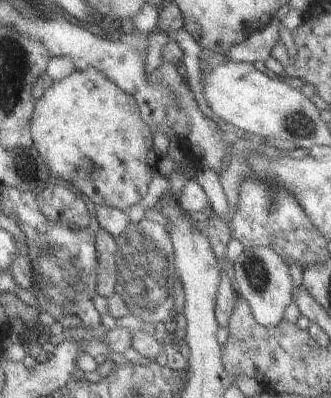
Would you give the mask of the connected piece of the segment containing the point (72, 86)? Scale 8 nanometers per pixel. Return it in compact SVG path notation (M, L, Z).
M87 67L76 70L72 74L61 78L61 80L55 81L52 86L49 86L47 91L43 92L41 97L35 102L28 126L31 147L37 152L37 156L41 158L41 162L47 166L48 176L68 181L71 186L79 190L79 192L81 192L82 195L85 195L95 206L109 206L109 208L127 211L130 206L135 205L136 203L146 203L147 185L149 185L149 182L151 182L151 179L155 176L154 165L159 158L158 152L152 145L151 130L149 130L149 126L143 124L143 120L139 118L135 100L133 100L129 94L125 94L123 90L119 90L119 88L115 87L115 84L111 84L107 78L103 78L103 74L95 72L95 68Z

